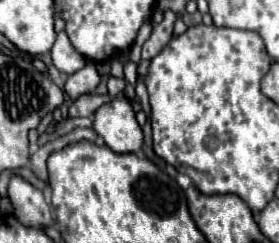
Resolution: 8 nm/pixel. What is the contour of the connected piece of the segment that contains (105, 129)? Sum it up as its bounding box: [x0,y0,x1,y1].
[93,98,143,154]

